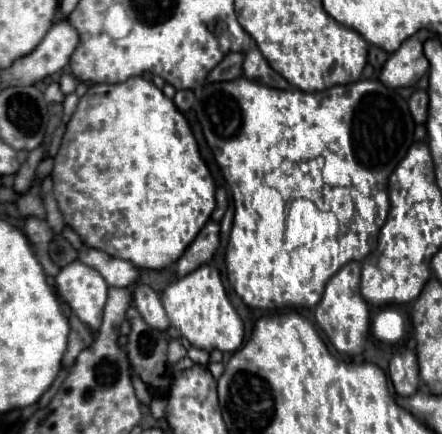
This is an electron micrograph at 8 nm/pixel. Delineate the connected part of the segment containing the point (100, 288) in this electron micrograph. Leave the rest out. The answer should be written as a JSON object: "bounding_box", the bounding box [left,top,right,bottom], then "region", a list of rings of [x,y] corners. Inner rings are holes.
{"bounding_box":[56,261,108,331],"region":[[[72,261],[56,275],[56,289],[82,323],[94,331],[102,325],[108,285],[96,269]]]}

